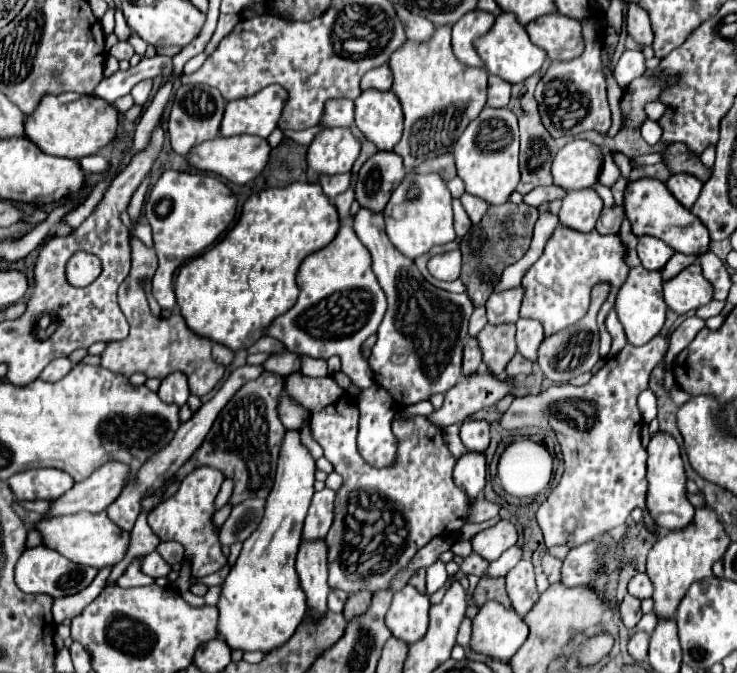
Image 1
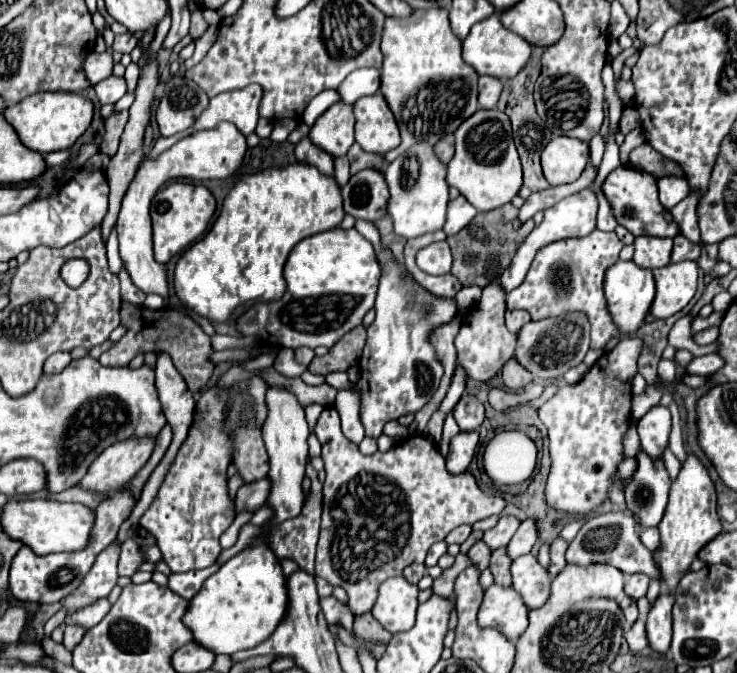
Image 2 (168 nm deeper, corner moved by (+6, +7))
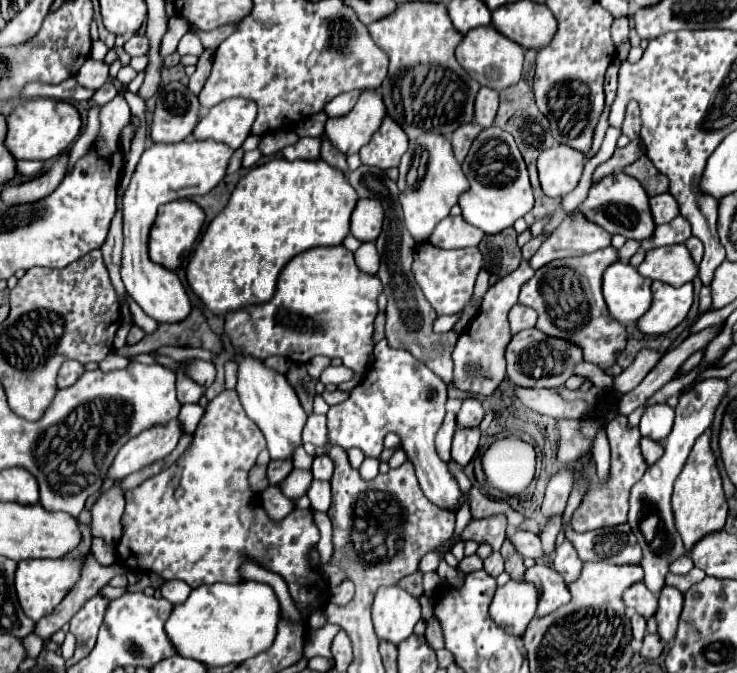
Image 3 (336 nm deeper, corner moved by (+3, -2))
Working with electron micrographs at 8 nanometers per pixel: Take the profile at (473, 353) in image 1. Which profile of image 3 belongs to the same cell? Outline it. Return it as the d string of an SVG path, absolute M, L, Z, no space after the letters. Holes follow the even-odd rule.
M447 413L445 415L445 421L437 433L437 439L435 439L435 445L437 445L437 453L443 461L451 461L451 439L453 439L453 433L457 429L457 423L455 423L455 415L453 413Z

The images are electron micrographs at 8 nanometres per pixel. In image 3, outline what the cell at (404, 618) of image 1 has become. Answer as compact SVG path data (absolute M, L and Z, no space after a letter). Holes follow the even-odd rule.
M397 585L381 587L375 593L371 615L375 635L399 645L413 633L415 623L421 619L421 605L413 595Z

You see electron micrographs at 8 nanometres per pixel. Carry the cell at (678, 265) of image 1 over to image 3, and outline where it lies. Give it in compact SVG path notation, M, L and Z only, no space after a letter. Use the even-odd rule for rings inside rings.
M691 237L691 239L685 243L685 247L691 251L693 261L695 261L695 263L701 263L701 259L703 259L703 243L701 243L697 237Z

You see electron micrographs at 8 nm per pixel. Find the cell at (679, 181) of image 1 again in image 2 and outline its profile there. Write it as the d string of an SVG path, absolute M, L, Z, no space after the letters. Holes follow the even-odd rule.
M664 176L658 180L658 192L662 206L672 208L690 194L690 184L684 176Z

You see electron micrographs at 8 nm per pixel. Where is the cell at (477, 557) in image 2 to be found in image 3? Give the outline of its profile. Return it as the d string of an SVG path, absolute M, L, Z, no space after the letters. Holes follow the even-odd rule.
M499 553L489 555L483 563L485 563L483 569L485 569L489 575L493 575L493 577L497 577L499 573L503 573L503 569L505 569L505 567L503 567L503 557L501 557Z

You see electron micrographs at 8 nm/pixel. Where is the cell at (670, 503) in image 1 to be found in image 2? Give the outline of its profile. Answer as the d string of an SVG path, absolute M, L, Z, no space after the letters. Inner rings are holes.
M654 406L638 422L638 434L642 450L652 460L662 460L670 438L670 410L664 406Z

